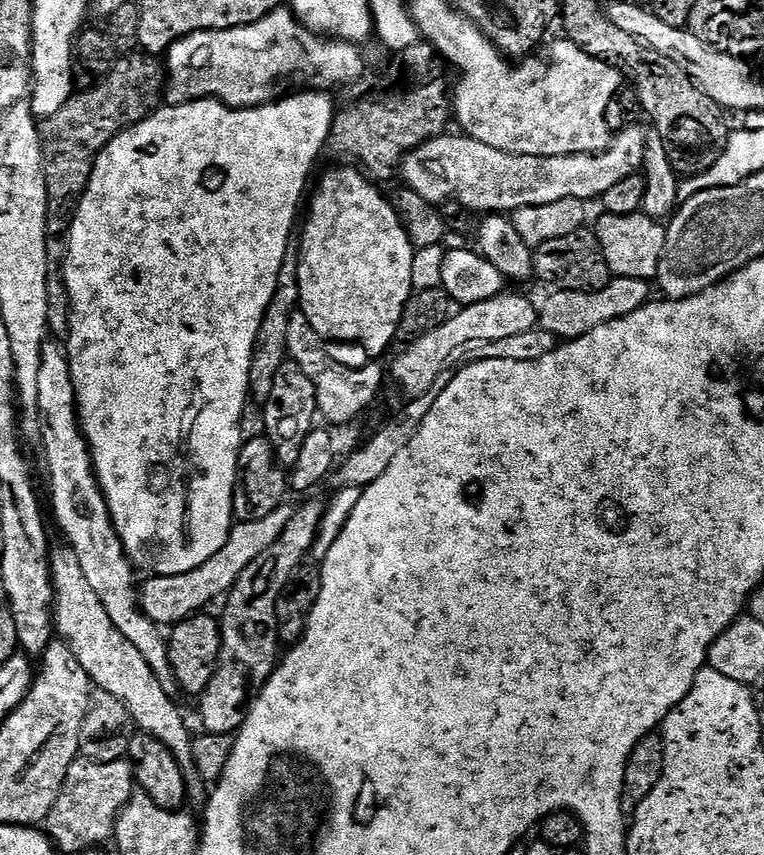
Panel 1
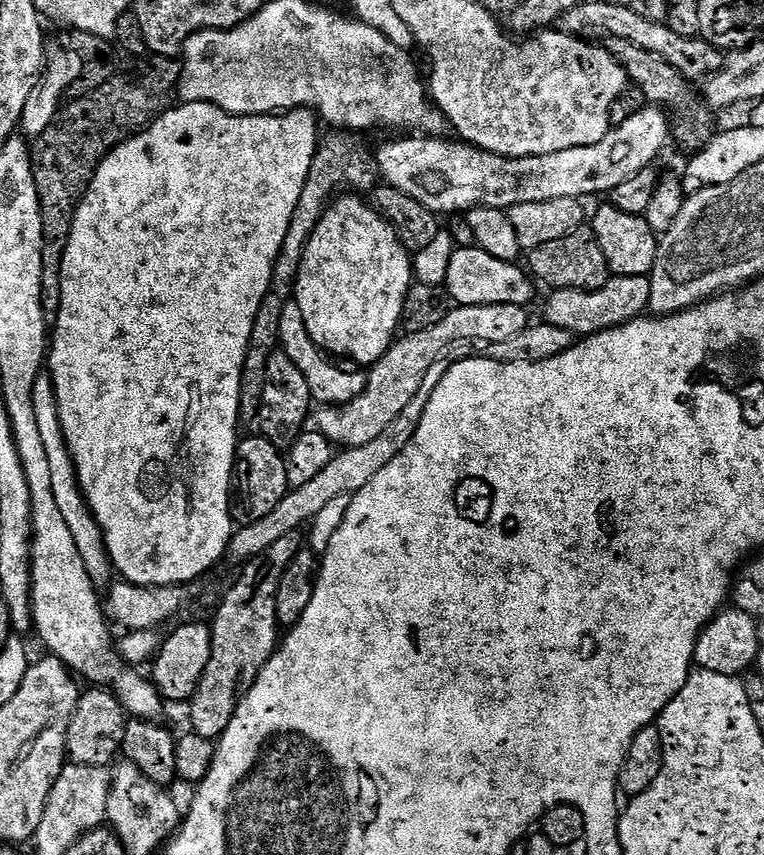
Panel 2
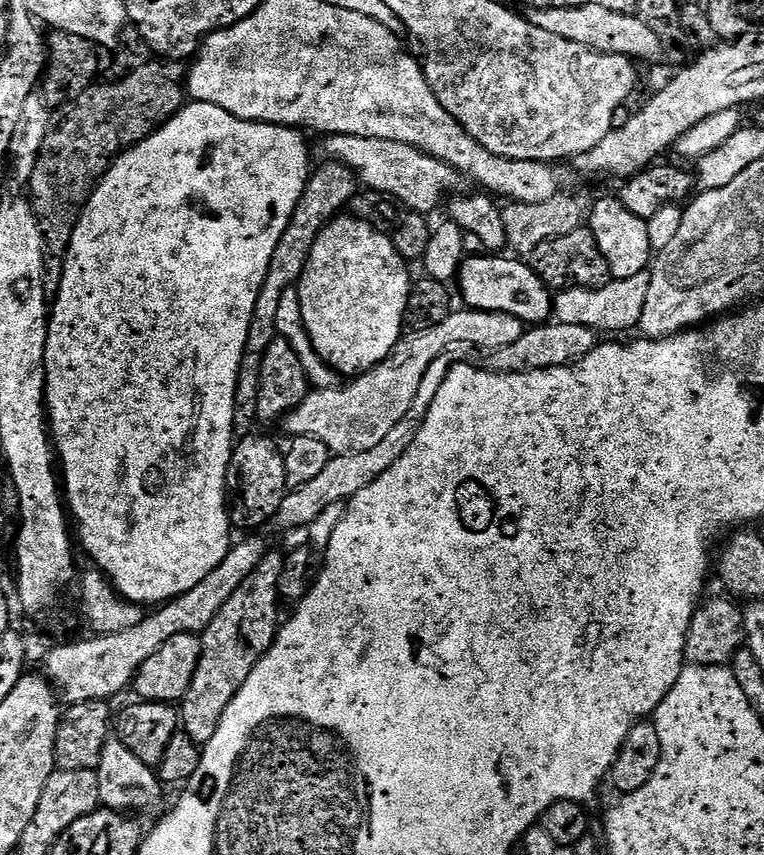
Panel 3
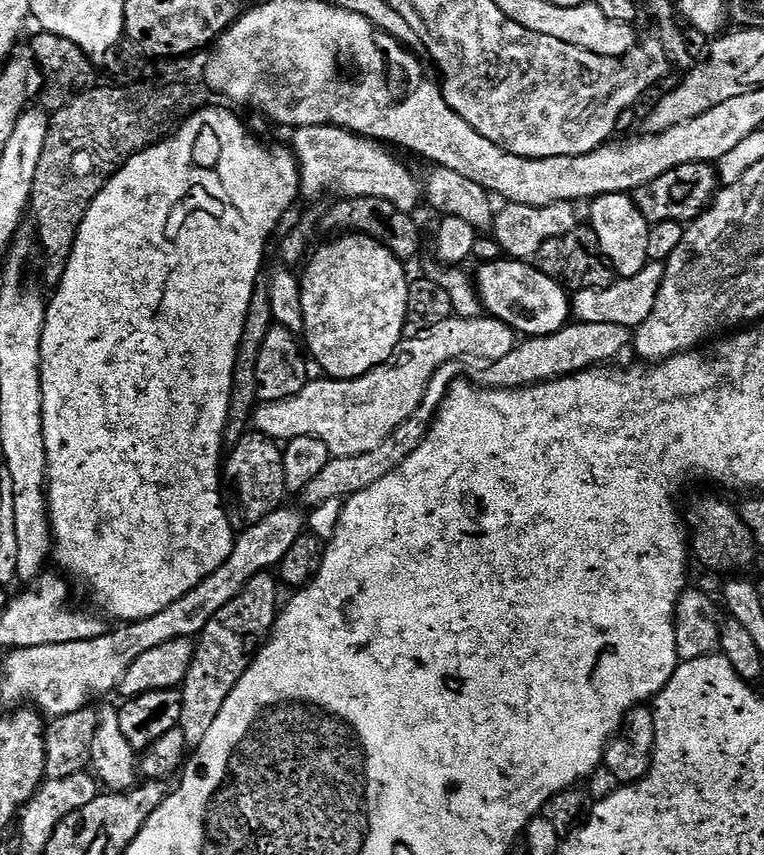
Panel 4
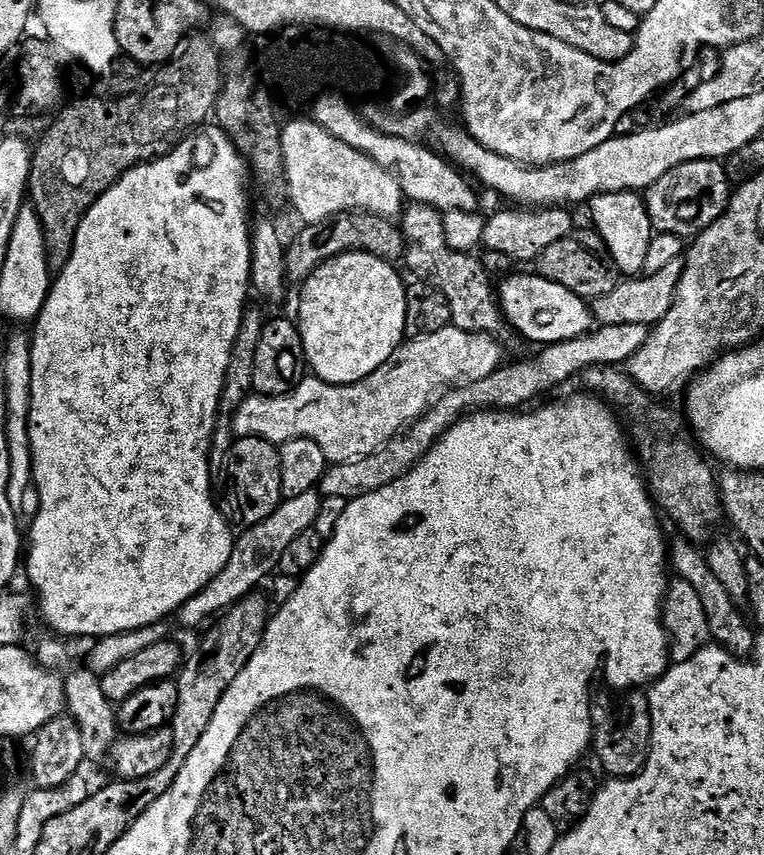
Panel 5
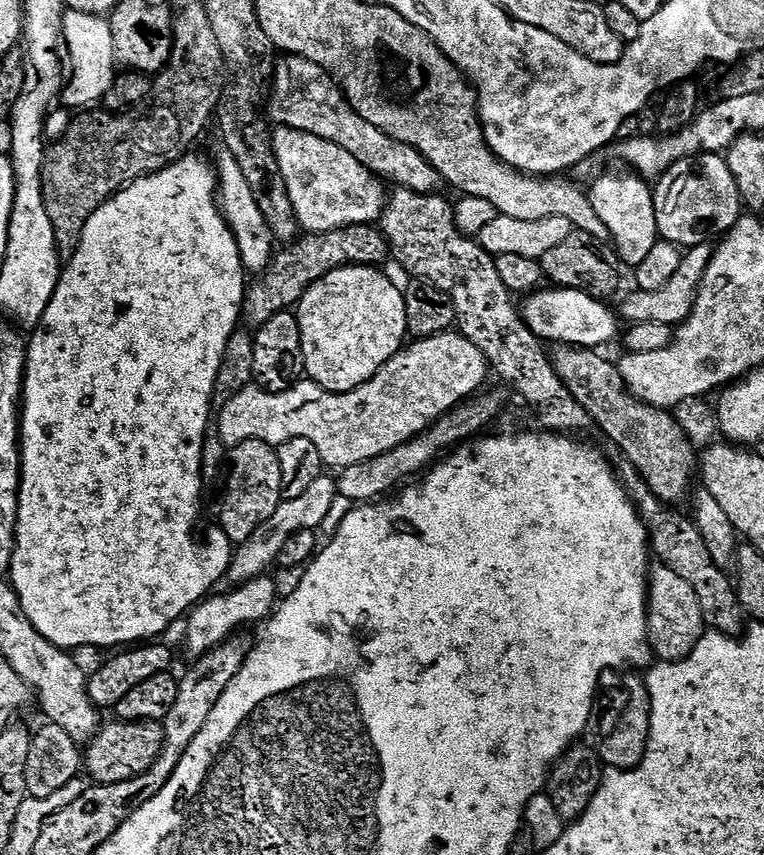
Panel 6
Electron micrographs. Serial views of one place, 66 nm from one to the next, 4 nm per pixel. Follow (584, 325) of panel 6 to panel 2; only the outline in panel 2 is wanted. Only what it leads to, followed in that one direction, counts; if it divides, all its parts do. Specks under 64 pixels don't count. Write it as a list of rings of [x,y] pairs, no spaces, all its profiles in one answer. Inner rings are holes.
[[[475,246],[457,247],[454,258],[450,260],[450,270],[446,270],[446,282],[443,287],[447,288],[453,305],[462,308],[495,304],[528,306],[531,305],[532,295],[535,294],[537,285],[533,277],[523,267],[520,269],[520,266],[519,263],[510,260],[494,258],[494,254],[486,254],[486,250]]]

